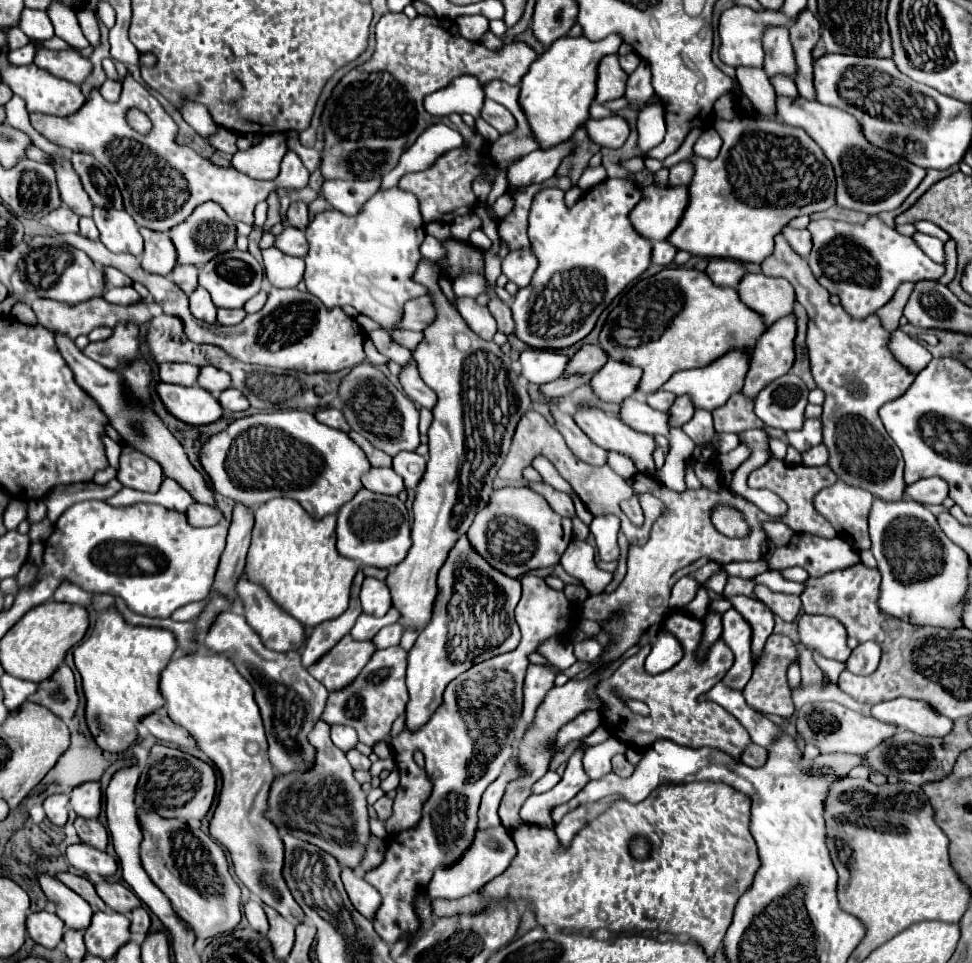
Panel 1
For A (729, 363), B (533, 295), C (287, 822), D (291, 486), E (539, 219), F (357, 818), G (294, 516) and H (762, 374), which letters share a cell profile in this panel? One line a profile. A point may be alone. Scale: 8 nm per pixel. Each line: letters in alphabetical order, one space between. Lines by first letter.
A
B E
C F
D
G
H

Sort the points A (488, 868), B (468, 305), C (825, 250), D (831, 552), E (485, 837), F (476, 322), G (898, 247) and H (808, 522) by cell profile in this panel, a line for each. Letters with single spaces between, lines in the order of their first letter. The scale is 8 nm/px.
A E
B F
C G
D
H

